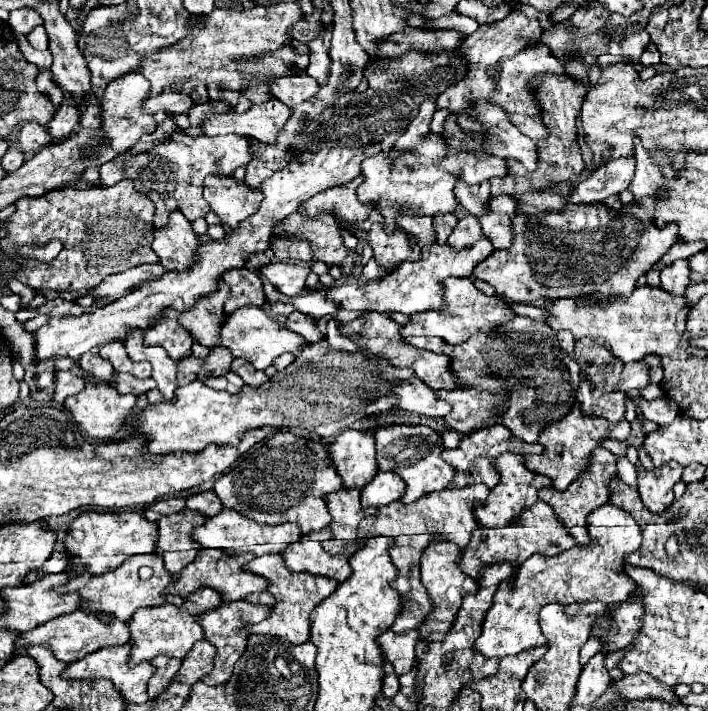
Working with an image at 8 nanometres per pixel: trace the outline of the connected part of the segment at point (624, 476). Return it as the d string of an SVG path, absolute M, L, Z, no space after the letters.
M623 456L623 458L617 458L617 476L625 482L625 484L629 484L629 486L637 486L635 484L635 476L637 476L637 472L635 472L635 466Z

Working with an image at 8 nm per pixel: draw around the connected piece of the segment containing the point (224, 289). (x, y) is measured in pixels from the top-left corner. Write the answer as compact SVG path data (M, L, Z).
M225 282L213 294L207 294L195 302L191 310L179 314L179 324L187 328L193 338L197 338L203 346L217 346L217 330L221 330L221 318L225 318L223 304L229 298L229 286Z

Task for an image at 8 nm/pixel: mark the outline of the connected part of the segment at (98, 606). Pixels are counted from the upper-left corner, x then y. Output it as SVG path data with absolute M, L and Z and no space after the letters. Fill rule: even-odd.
M141 554L141 556L129 556L119 568L115 568L113 572L101 574L101 576L91 576L91 574L83 574L77 576L73 580L69 580L63 586L57 586L57 592L77 592L79 594L79 610L87 612L87 614L95 614L99 616L101 622L109 622L109 616L121 620L121 622L129 622L131 614L137 608L147 608L147 606L161 606L161 604L181 604L181 596L171 596L165 594L165 586L173 582L173 576L169 576L169 572L165 572L161 558L157 558L155 554ZM147 566L151 568L151 578L141 578L139 570Z

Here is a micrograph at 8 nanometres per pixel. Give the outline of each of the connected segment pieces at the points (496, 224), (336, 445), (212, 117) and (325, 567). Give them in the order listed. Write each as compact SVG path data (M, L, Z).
M491 196L487 202L489 212L479 216L483 236L493 244L493 248L511 246L511 218L517 214L515 200L511 196Z
M343 430L327 450L333 468L343 480L343 488L363 488L379 470L371 432Z
M267 100L263 104L255 104L251 110L237 114L217 114L211 112L199 124L203 136L219 136L219 134L239 134L247 138L255 138L261 144L275 142L275 136L285 126L291 116L291 108L283 102Z
M313 540L293 542L281 556L291 572L309 572L315 576L333 578L337 582L343 582L351 576L347 556L329 556L321 544Z

